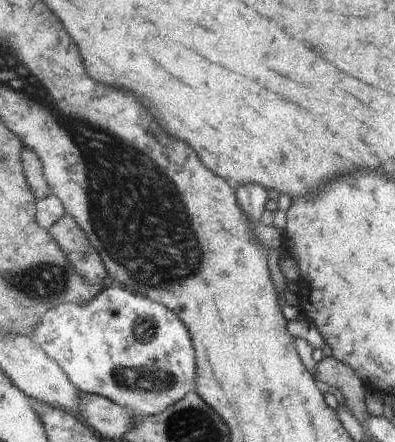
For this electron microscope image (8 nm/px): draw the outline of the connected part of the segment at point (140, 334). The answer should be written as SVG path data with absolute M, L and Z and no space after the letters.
M125 287L105 288L92 304L63 304L48 313L42 326L27 336L60 362L83 393L103 396L139 416L157 415L189 392L196 393L195 352L183 322L169 308Z

